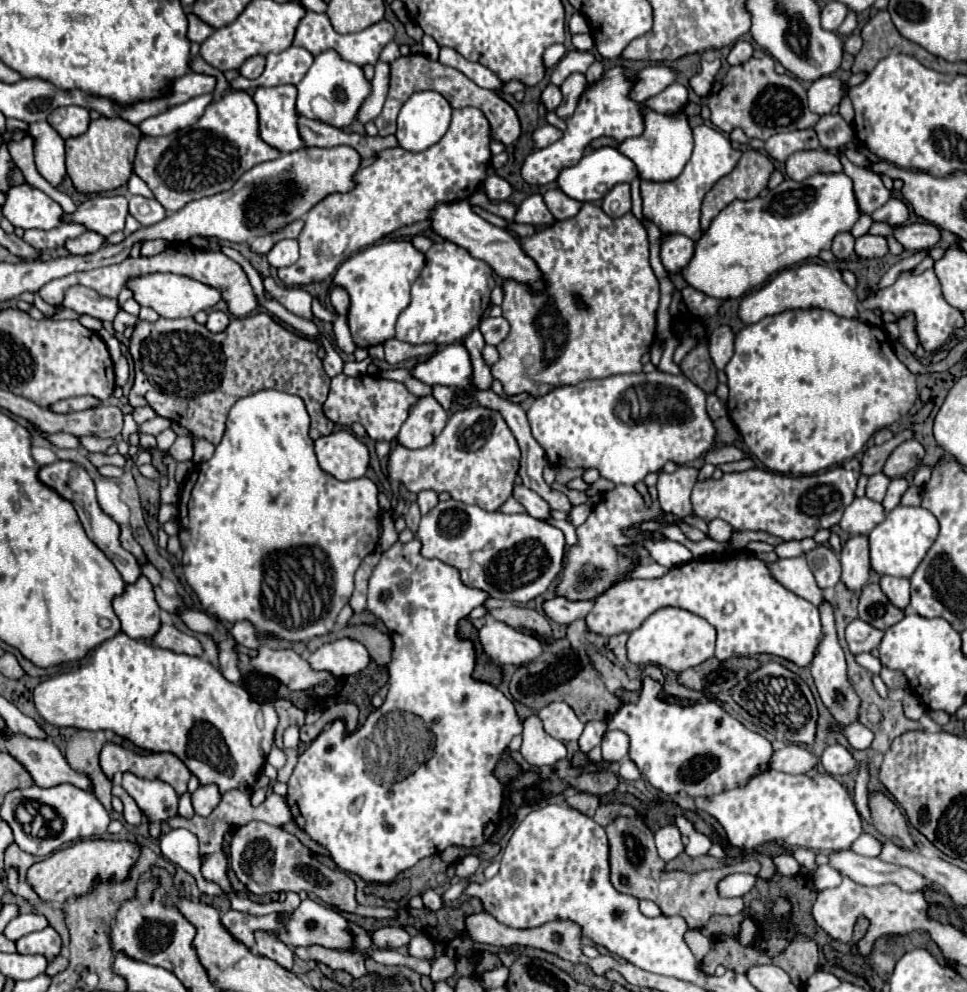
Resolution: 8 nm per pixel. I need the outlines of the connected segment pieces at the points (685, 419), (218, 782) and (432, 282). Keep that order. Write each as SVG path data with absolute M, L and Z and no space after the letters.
M659 370L559 386L533 400L527 420L555 468L597 468L613 484L629 486L641 482L649 472L661 472L665 462L697 460L713 448L715 438L713 422L705 412L705 392L683 374L673 376Z
M123 632L105 640L93 652L91 664L41 682L33 692L33 700L37 712L53 726L73 726L83 730L109 728L143 750L173 752L203 786L215 784L221 794L253 788L273 746L277 728L277 712L273 704L259 704L251 700L243 686L225 680L221 670L211 662L133 640Z
M449 240L435 242L425 256L425 268L411 286L411 304L397 320L397 338L409 344L453 344L475 330L489 310L493 270Z

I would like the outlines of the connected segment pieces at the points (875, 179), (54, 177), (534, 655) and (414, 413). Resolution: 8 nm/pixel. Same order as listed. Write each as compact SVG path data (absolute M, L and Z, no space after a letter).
M839 150L839 160L843 164L843 172L853 180L855 198L857 198L857 206L861 212L873 214L891 198L891 192L883 186L879 174L871 172L869 168L855 166L853 162L847 160L843 150Z
M31 122L29 136L33 138L33 152L37 172L51 184L59 186L65 178L65 140L47 122Z
M487 620L487 624L479 630L479 640L483 650L501 664L527 666L543 654L543 646L537 638L517 632L503 622Z
M423 396L419 402L411 408L409 418L399 430L397 442L405 448L425 448L441 430L445 428L447 422L447 412L441 408L441 404L433 396Z

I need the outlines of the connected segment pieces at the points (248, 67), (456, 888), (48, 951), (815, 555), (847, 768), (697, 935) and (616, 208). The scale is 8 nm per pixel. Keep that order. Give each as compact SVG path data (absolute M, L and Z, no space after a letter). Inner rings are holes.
M251 56L249 60L243 62L243 66L239 68L239 74L243 74L249 80L255 80L263 74L265 70L265 56Z
M461 880L461 882L453 884L453 886L443 894L443 900L445 900L445 902L453 902L453 900L457 900L457 898L463 894L463 888L465 888L467 884L469 884L467 880Z
M47 926L45 930L31 932L19 938L17 952L19 954L41 954L47 958L47 962L51 962L61 954L61 936L51 926Z
M817 546L815 550L807 552L809 568L815 574L817 584L827 590L833 588L841 580L841 564L837 554L829 546Z
M835 744L835 746L829 746L823 756L821 756L821 762L823 762L823 768L833 774L833 776L839 776L839 774L851 774L855 768L857 768L857 760L853 758L853 754L841 746L841 744Z
M687 930L685 932L685 942L689 946L689 950L693 952L697 964L701 964L703 956L709 952L709 946L711 946L711 940L705 938L699 930Z
M617 184L613 186L605 198L603 198L603 212L609 214L611 218L617 218L621 214L627 214L631 210L631 194L629 194L629 184Z

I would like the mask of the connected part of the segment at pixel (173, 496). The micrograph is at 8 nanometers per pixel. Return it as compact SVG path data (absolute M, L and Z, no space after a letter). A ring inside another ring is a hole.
M170 478L169 484L161 489L161 504L177 503L179 501L179 485L174 478Z

